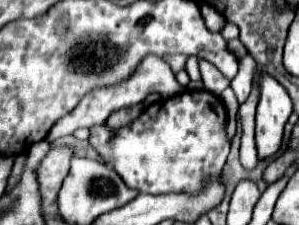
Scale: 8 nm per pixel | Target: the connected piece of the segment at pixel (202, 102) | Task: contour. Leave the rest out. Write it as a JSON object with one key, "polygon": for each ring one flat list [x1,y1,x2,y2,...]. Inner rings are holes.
{"polygon":[[183,91,171,99,149,105,135,121,121,129,111,129,105,123,93,125,89,129,89,145,103,157,107,165,111,165,119,173,119,177,131,189,149,195,163,195,175,191,195,193,201,189,201,181,219,175,227,161,229,137,225,133,225,121,227,111,219,97,211,95,209,91]]}

